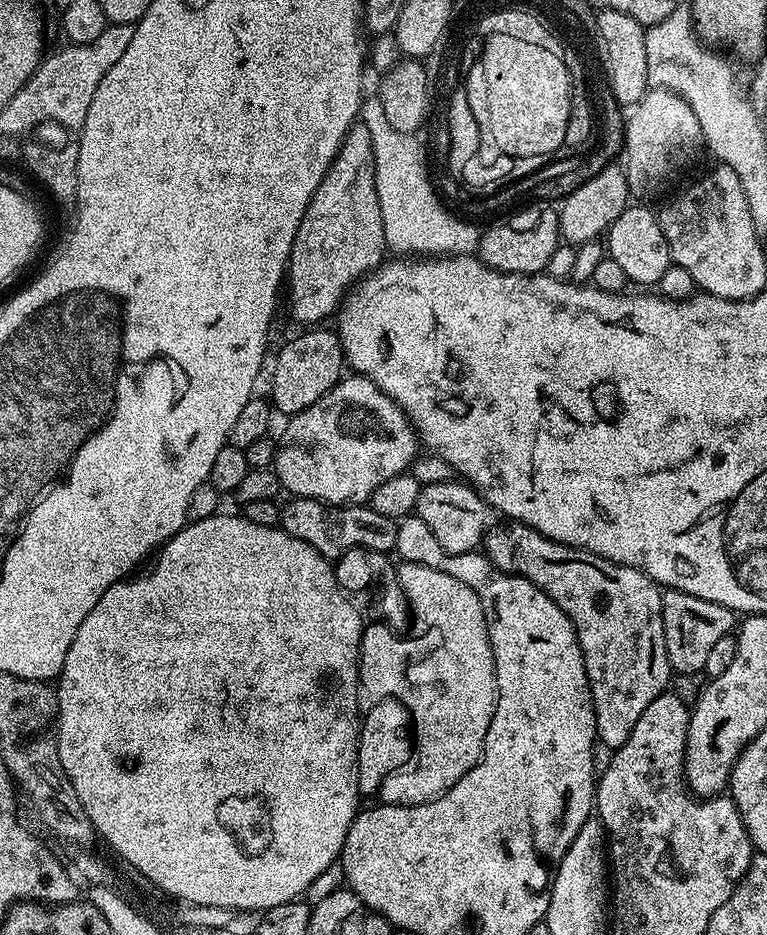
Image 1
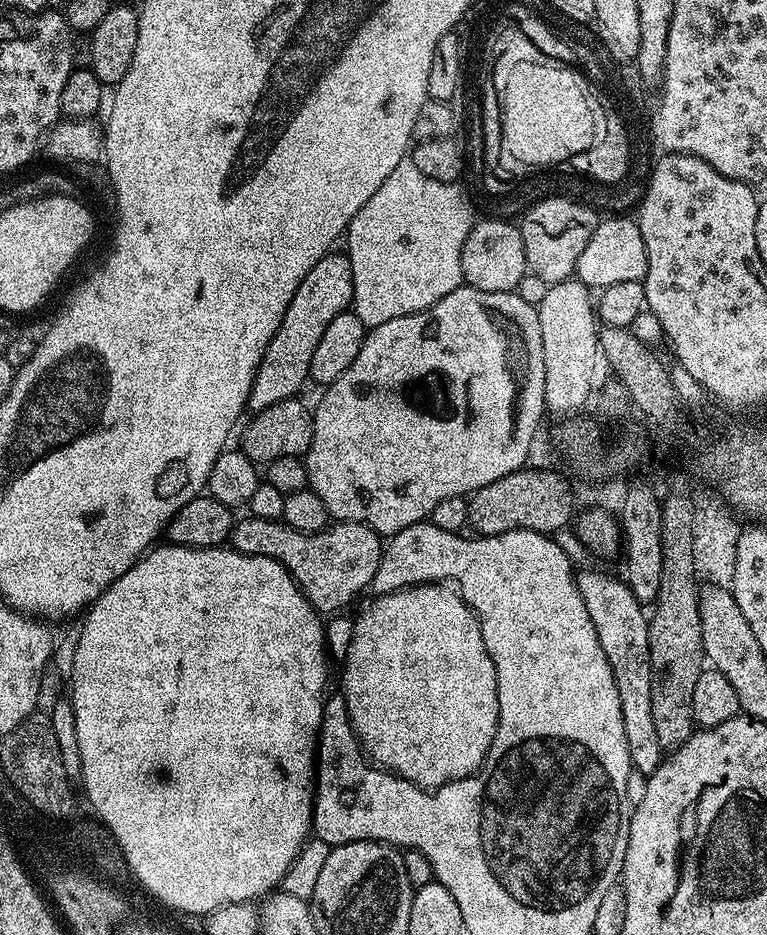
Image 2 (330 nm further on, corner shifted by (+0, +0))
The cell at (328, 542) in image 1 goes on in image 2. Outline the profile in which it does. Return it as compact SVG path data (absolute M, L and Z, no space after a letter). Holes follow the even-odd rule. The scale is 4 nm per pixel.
M251 514L245 517L245 520L237 519L232 525L231 547L242 554L274 558L274 562L281 564L291 574L294 582L302 590L302 594L317 612L321 614L339 613L363 588L367 589L371 585L374 574L378 570L382 537L370 525L341 520L329 523L328 527L320 532L299 532L280 520L267 520Z

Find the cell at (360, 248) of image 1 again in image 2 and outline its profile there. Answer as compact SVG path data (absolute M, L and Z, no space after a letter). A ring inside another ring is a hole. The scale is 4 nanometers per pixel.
M336 255L322 257L318 266L314 266L314 270L302 278L298 290L294 290L294 298L290 298L286 314L274 338L270 338L270 346L266 346L266 354L262 354L256 371L247 403L253 413L266 410L283 400L291 400L297 395L302 384L310 380L310 358L314 358L314 350L326 326L330 326L338 314L349 311L354 294L350 262L347 255Z

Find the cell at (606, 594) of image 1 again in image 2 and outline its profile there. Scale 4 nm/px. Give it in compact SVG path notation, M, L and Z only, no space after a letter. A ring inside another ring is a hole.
M604 572L579 573L576 585L582 594L582 602L586 602L586 614L590 614L590 622L594 622L598 642L602 642L602 654L606 654L606 662L610 662L610 670L618 686L618 702L622 702L622 730L626 734L630 762L633 769L646 778L664 759L666 749L658 742L654 713L650 710L650 638L645 605L634 598L623 579L615 580Z

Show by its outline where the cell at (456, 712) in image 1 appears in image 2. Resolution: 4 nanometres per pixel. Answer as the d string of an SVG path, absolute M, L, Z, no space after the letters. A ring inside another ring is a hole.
M448 582L416 584L413 588L399 588L397 592L377 595L375 599L376 601L360 617L355 617L350 646L342 657L344 669L340 672L341 689L339 688L339 691L346 702L348 717L352 723L352 729L356 731L356 736L360 740L361 749L366 753L371 763L391 772L394 776L401 776L403 780L417 784L419 788L435 790L444 784L474 775L488 756L500 717L496 671L494 662L486 650L486 642L482 638L480 620L459 591Z

